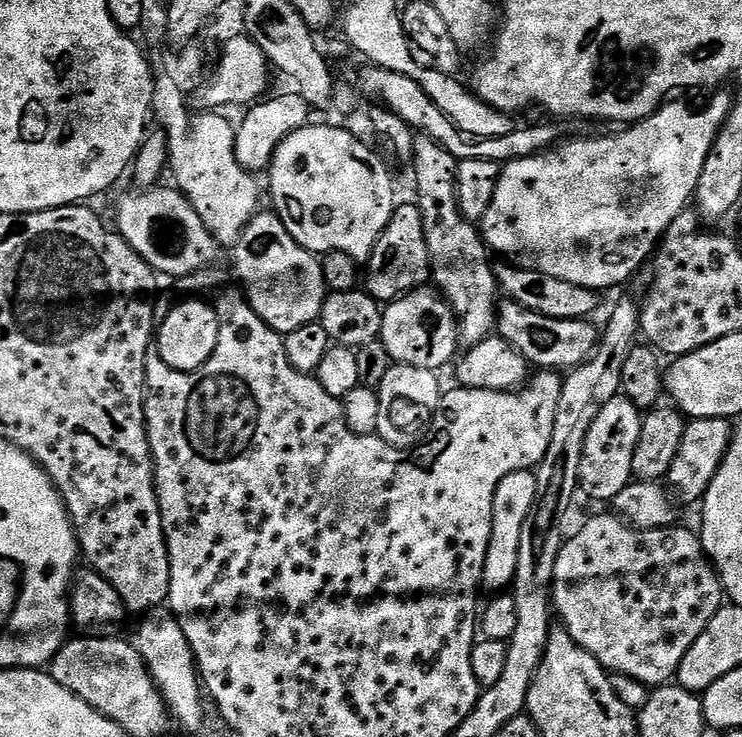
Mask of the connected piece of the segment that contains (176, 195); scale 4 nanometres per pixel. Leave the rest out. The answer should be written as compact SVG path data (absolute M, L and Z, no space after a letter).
M172 186L164 187L135 190L129 196L122 197L116 208L115 227L125 242L161 277L183 278L211 269L211 264L222 252L222 246L214 234L206 230L206 222L198 218L198 210L190 206L183 192Z

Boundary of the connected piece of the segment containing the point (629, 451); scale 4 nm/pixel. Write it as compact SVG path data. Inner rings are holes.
M623 394L610 398L610 402L606 402L606 406L602 406L602 411L598 414L598 418L594 418L594 422L590 426L590 432L586 434L585 445L582 446L580 478L578 481L578 488L581 493L585 492L592 500L610 502L626 485L633 483L634 446L638 446L638 434L641 430L641 409L636 408L634 402L627 400Z

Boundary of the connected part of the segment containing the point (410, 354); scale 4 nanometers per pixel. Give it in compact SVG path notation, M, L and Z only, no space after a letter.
M432 286L415 288L383 309L380 340L393 362L436 372L457 359L458 325L443 296Z

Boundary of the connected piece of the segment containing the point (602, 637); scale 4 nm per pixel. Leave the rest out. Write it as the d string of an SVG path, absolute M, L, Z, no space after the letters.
M615 514L607 515L596 516L593 520L586 521L569 540L567 537L563 541L552 579L552 603L555 615L565 631L570 634L570 638L574 638L574 642L578 642L578 646L585 648L609 673L617 672L620 676L629 676L630 679L637 680L640 684L667 685L675 677L682 658L686 658L686 650L690 650L690 646L694 646L698 634L702 634L702 630L706 630L710 618L714 618L714 614L725 603L724 589L720 586L720 579L716 577L716 570L709 562L708 555L704 553L699 535L693 529L691 532L688 528L673 526L658 530L642 530L625 524Z

